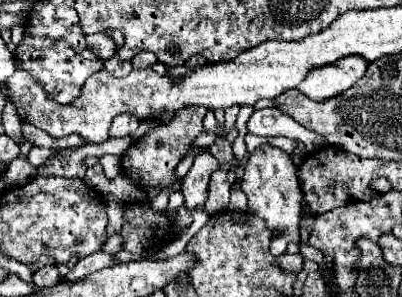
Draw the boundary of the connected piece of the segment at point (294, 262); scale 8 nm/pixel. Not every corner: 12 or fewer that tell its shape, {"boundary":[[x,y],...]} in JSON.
{"boundary":[[280,255],[278,265],[300,271],[302,257],[300,255]]}

